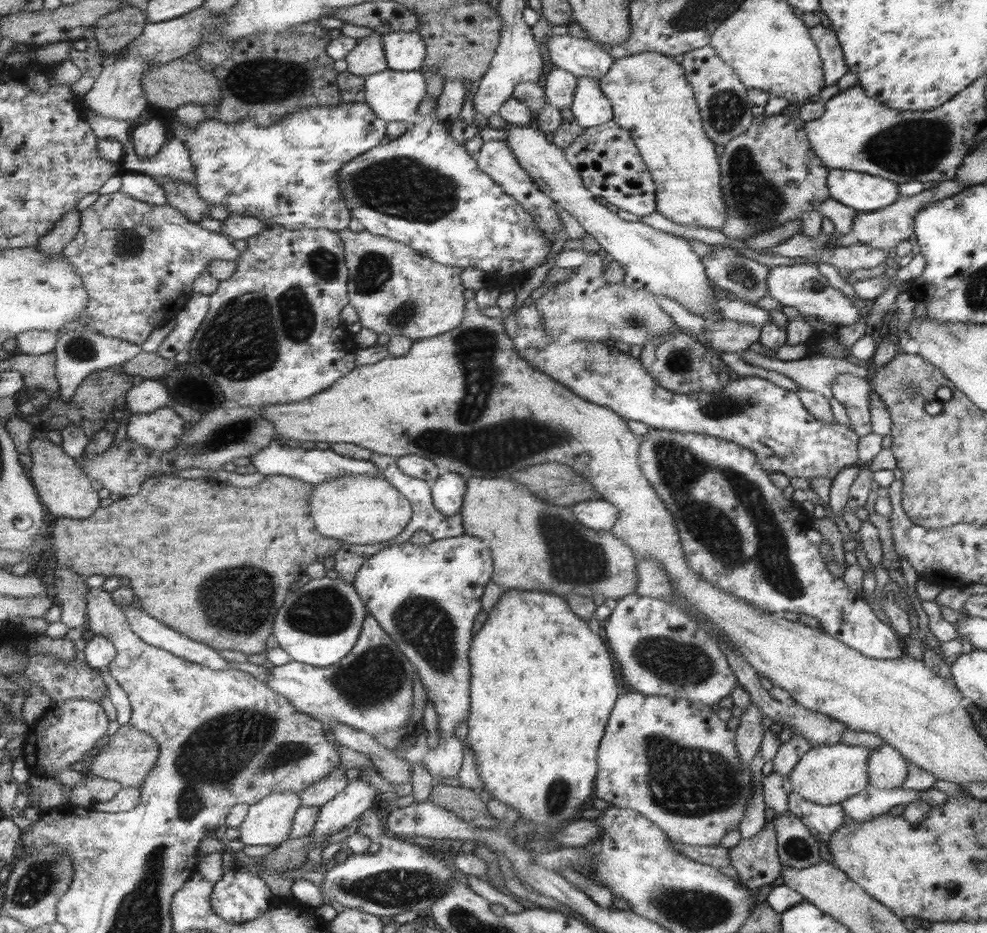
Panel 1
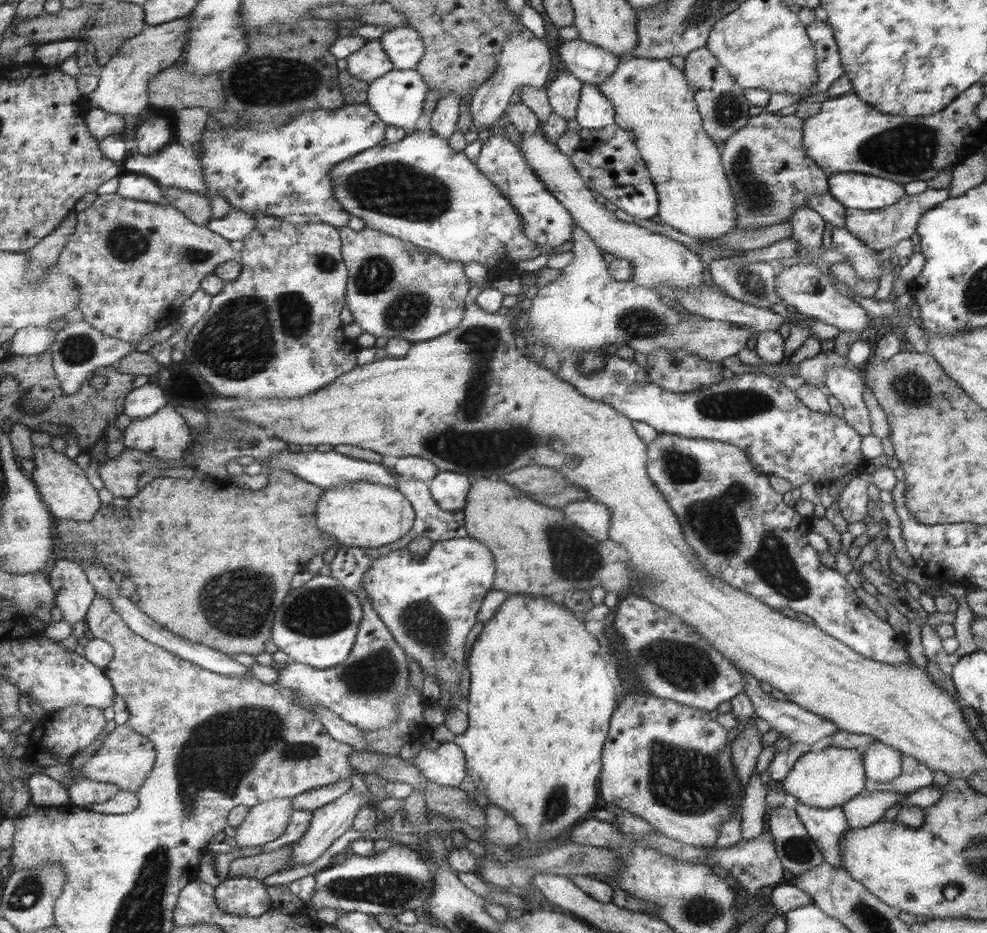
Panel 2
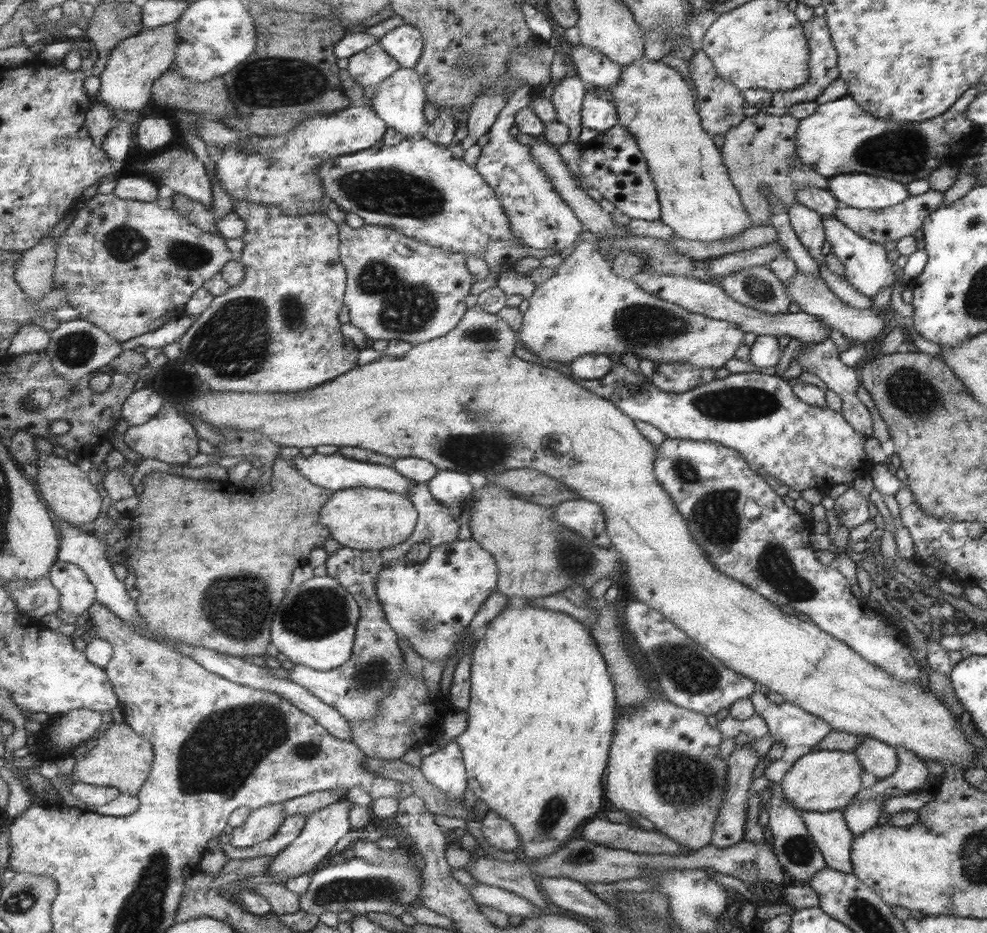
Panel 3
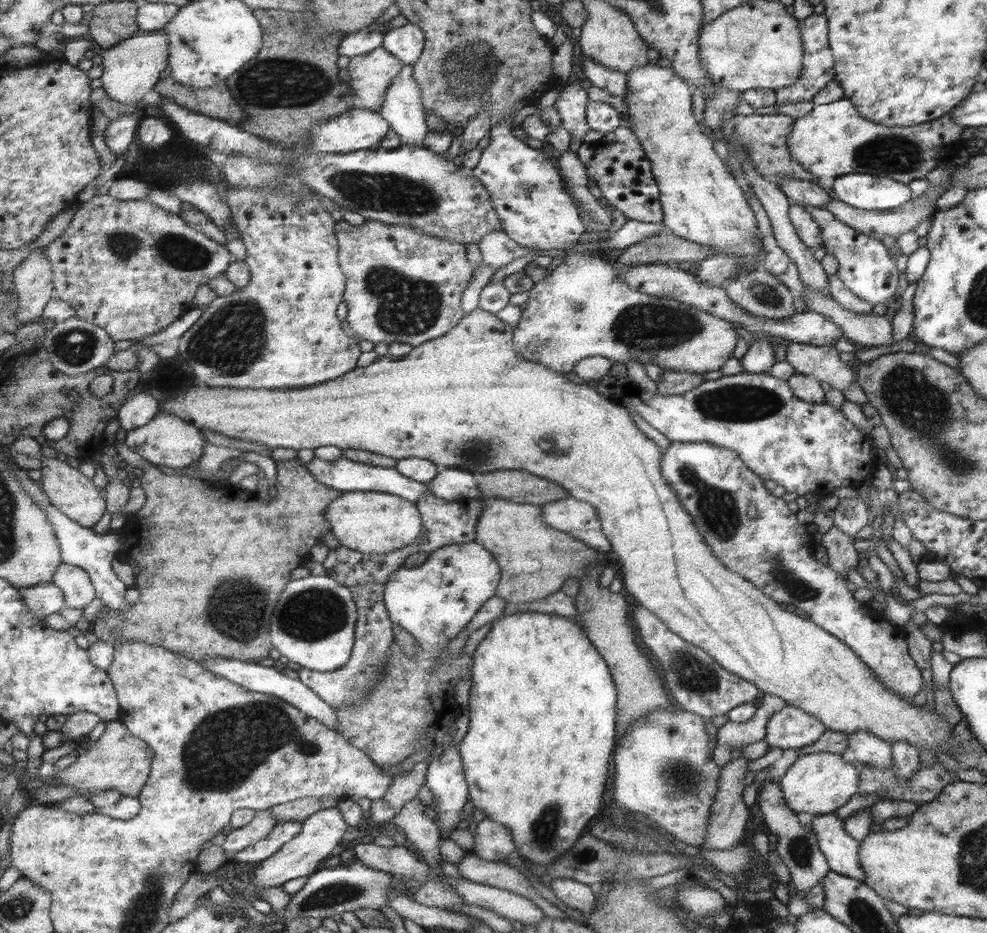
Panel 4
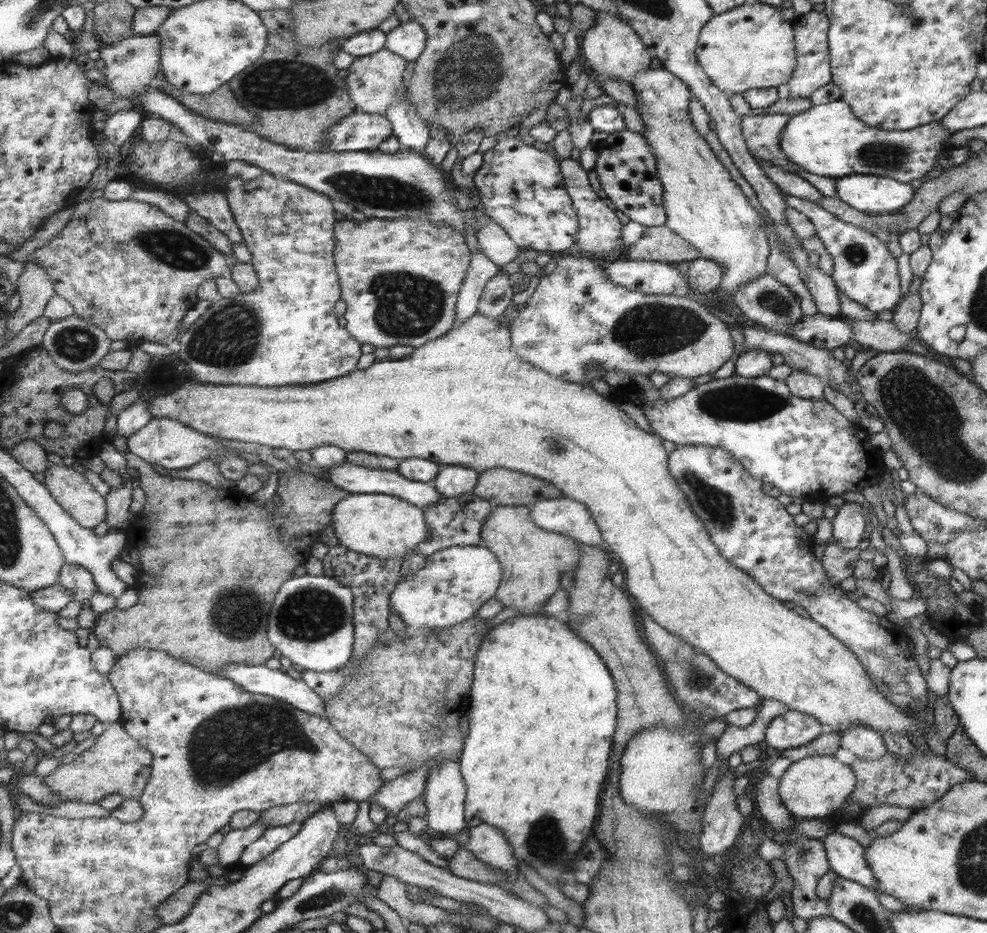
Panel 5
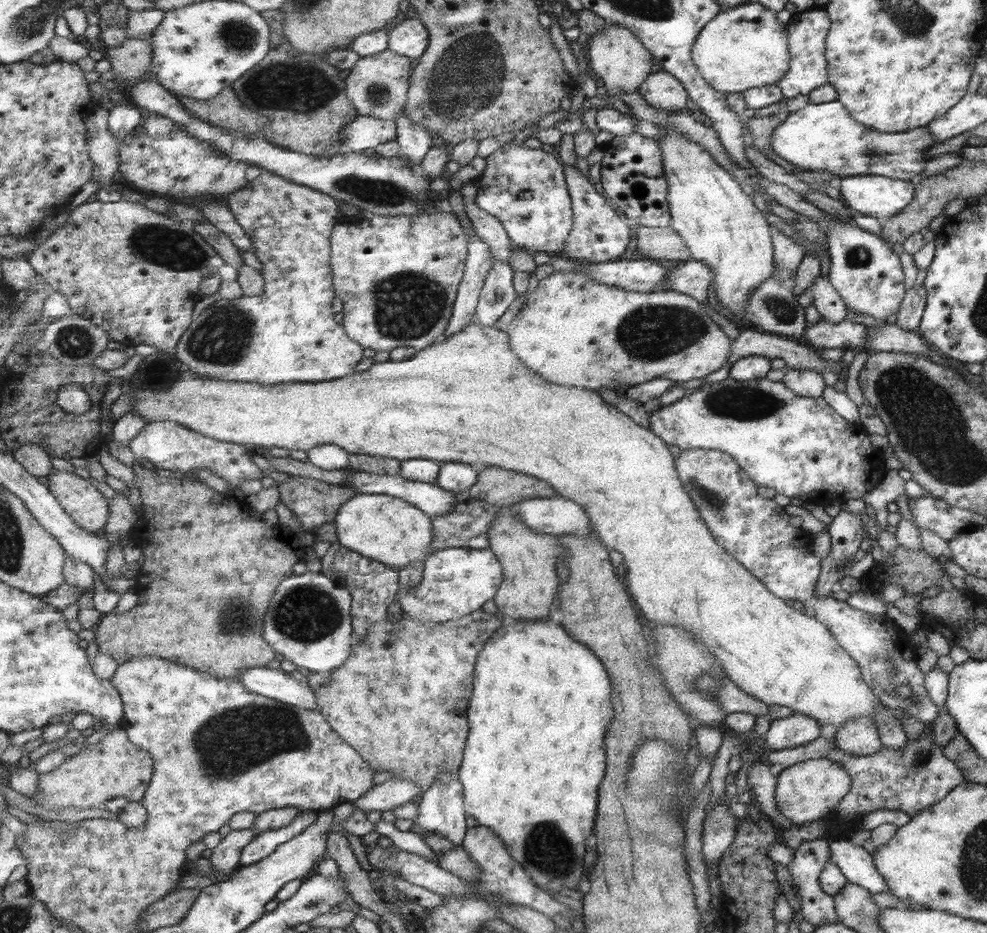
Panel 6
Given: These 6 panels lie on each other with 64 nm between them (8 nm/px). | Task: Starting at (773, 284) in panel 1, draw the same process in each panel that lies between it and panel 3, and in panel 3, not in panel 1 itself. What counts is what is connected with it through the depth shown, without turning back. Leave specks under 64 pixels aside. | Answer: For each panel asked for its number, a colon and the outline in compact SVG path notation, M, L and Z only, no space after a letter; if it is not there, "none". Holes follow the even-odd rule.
2: M801 260L801 264L795 264L795 266L789 266L789 268L783 268L781 272L777 272L775 284L777 284L777 296L781 298L781 304L793 306L799 314L815 318L823 324L831 324L839 332L859 332L861 334L865 328L873 326L871 318L867 318L867 312L859 304L855 304L851 298L841 296L841 292L835 292L829 278L823 276L817 268L819 266Z
3: M795 272L789 282L785 284L785 294L789 296L791 302L795 302L799 306L801 312L809 314L809 316L815 316L819 318L819 322L827 324L829 328L835 328L839 330L845 338L853 340L855 344L861 344L861 342L867 342L867 340L873 340L877 338L881 332L883 332L883 322L881 318L871 310L871 308L853 308L845 302L841 302L839 298L835 298L827 284L823 282L821 276L809 276L809 274L801 274L801 272Z

